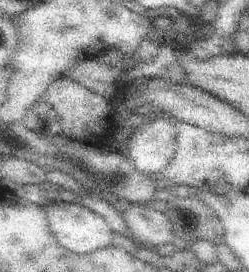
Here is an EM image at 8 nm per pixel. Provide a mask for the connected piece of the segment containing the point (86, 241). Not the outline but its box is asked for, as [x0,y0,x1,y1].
[45,203,114,254]

